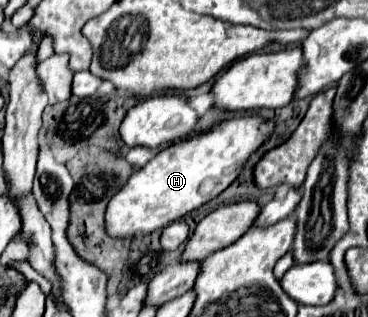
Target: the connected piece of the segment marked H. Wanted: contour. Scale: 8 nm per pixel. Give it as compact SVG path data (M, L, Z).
M262 117L230 119L200 137L176 141L160 151L146 167L134 171L126 185L110 199L104 223L108 237L134 239L138 235L150 235L214 199L238 177L250 153L264 143L266 137L260 133L260 123Z

